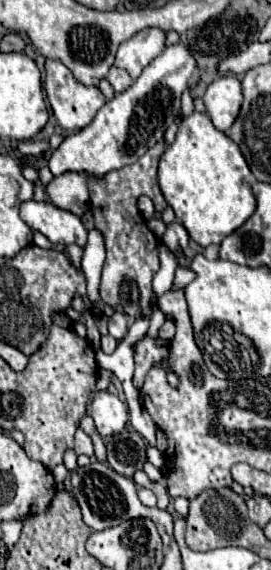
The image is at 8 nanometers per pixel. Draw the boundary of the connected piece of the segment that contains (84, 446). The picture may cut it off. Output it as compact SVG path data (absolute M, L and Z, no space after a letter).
M78 429L74 436L74 451L80 455L80 453L84 453L84 455L88 455L88 457L92 457L94 455L94 449L92 449L92 441L90 441L90 437L82 431L82 429Z

